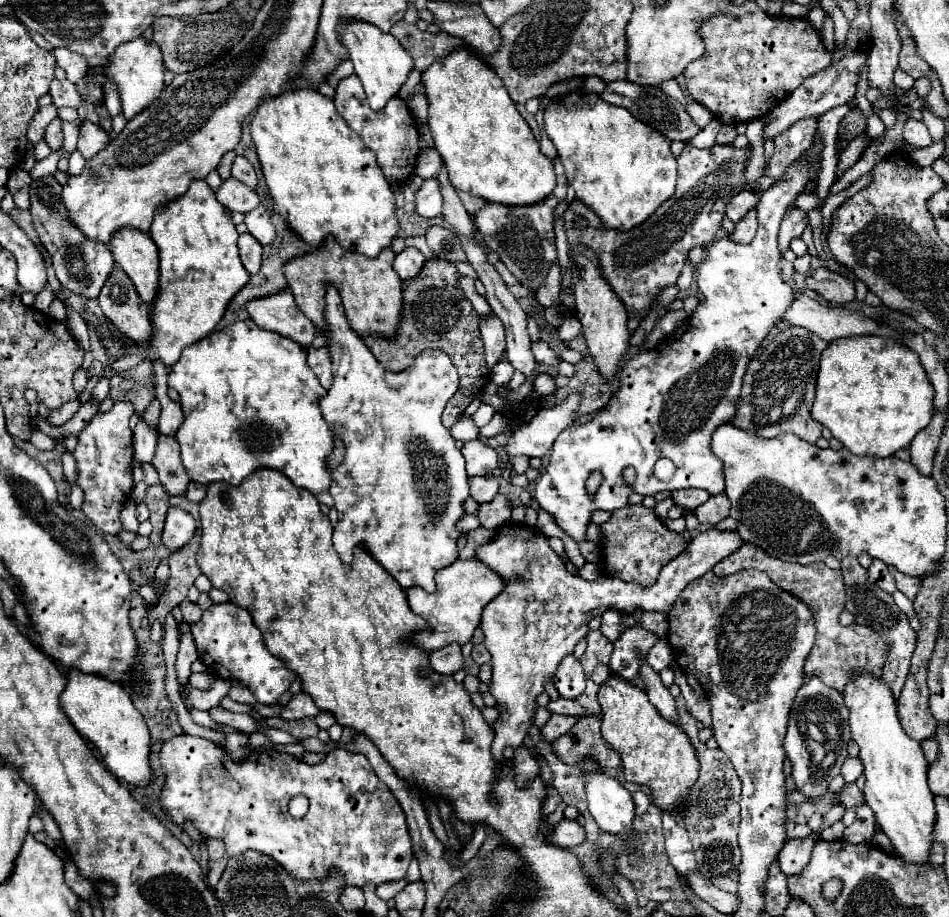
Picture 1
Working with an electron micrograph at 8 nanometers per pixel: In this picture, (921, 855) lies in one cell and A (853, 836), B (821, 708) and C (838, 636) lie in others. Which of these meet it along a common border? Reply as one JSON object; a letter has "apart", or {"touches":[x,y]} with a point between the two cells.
{"A":{"touches":[872,813]},"B":{"touches":[849,714]},"C":{"touches":[860,674]}}

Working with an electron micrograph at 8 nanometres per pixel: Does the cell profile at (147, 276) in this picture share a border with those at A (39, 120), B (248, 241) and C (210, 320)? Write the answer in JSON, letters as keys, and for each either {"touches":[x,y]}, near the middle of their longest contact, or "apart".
{"A":"apart","B":"apart","C":{"touches":[158,266]}}

